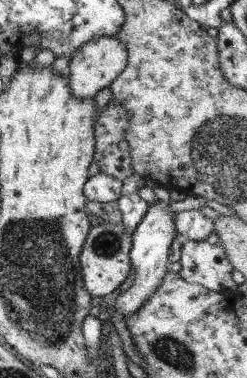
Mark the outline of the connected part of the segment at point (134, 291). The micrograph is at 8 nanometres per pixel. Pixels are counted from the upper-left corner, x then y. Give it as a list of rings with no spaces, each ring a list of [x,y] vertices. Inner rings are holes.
[[[164,187],[154,188],[156,202],[149,205],[146,216],[138,225],[138,228],[132,235],[132,248],[129,252],[131,266],[134,266],[134,282],[132,286],[122,292],[116,300],[116,305],[112,311],[118,310],[118,314],[125,320],[130,318],[132,314],[136,314],[144,302],[158,290],[164,274],[168,272],[168,256],[170,254],[170,246],[174,239],[178,238],[176,232],[176,216],[170,210],[170,194],[168,189]]]

